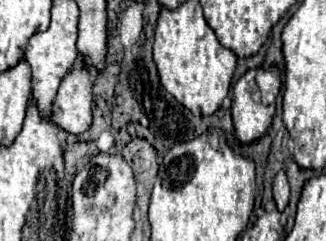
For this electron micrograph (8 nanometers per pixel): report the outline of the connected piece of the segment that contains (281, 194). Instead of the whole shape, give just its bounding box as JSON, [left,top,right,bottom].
[274,171,290,211]

